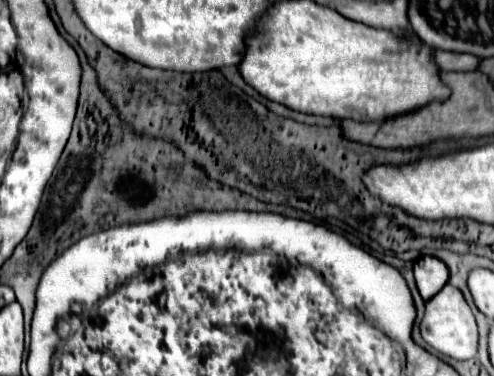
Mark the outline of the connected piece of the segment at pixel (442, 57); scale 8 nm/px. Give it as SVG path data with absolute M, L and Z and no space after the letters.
M432 51L432 61L442 69L442 71L474 71L478 67L478 57L468 55L468 53L450 53L450 51Z

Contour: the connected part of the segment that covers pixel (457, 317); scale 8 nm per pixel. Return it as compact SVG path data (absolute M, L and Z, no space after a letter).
M444 285L426 303L424 319L420 323L420 333L422 333L422 339L442 355L448 355L452 359L472 359L472 357L476 357L476 351L478 351L476 321L474 321L474 315L470 311L464 295L452 285Z

